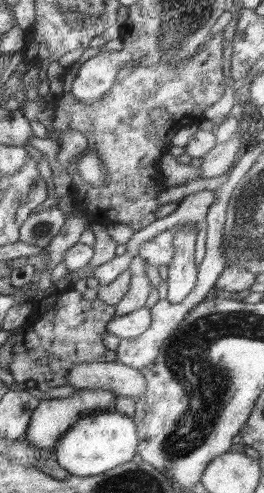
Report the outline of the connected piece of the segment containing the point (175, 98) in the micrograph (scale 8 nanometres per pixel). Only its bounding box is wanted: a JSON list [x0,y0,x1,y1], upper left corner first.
[48,32,226,231]

